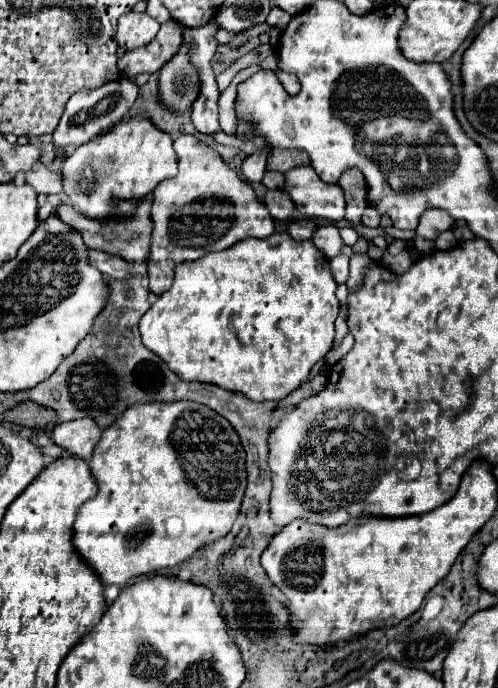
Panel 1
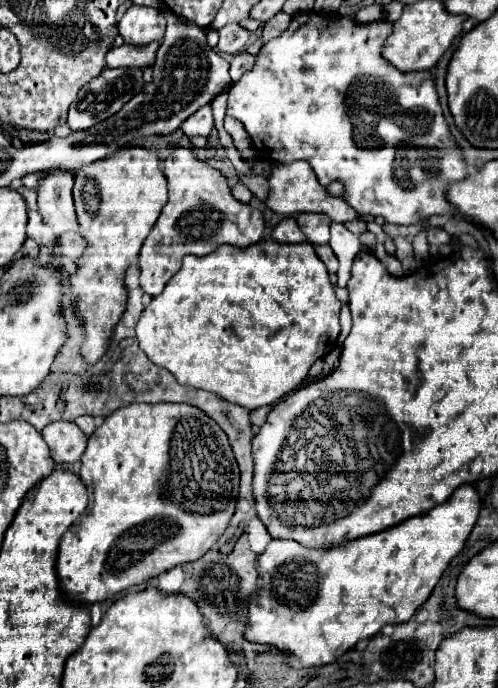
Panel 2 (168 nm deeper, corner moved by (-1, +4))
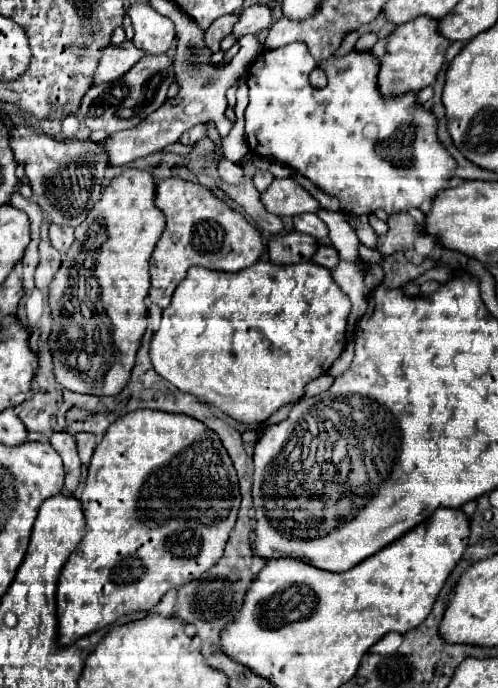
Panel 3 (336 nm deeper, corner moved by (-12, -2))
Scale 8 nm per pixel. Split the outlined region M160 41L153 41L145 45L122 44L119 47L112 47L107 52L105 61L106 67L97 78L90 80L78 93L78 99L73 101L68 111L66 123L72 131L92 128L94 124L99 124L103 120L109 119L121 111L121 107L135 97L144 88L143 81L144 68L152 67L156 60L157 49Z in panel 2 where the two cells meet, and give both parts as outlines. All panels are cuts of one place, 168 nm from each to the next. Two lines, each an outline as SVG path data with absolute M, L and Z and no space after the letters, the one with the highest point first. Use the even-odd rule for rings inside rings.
M153 41L145 45L122 44L119 47L112 47L107 52L105 61L106 68L144 68L152 67L156 60L157 49L160 41Z
M106 68L97 78L90 80L78 93L78 99L73 101L68 111L66 123L72 131L92 128L103 120L109 119L121 111L121 107L135 97L144 88L143 72L137 68Z

